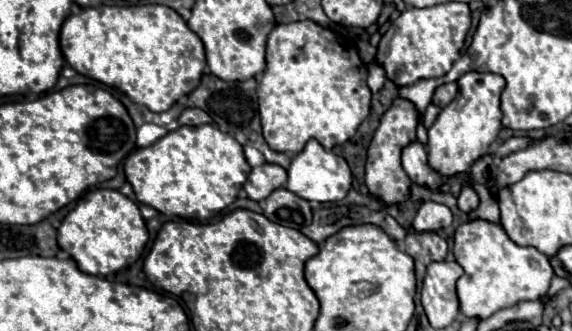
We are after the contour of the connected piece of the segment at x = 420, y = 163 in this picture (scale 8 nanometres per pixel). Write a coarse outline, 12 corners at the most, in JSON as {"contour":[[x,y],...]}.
{"contour":[[414,141],[402,167],[416,185],[440,191],[444,177],[430,169],[426,149]]}

